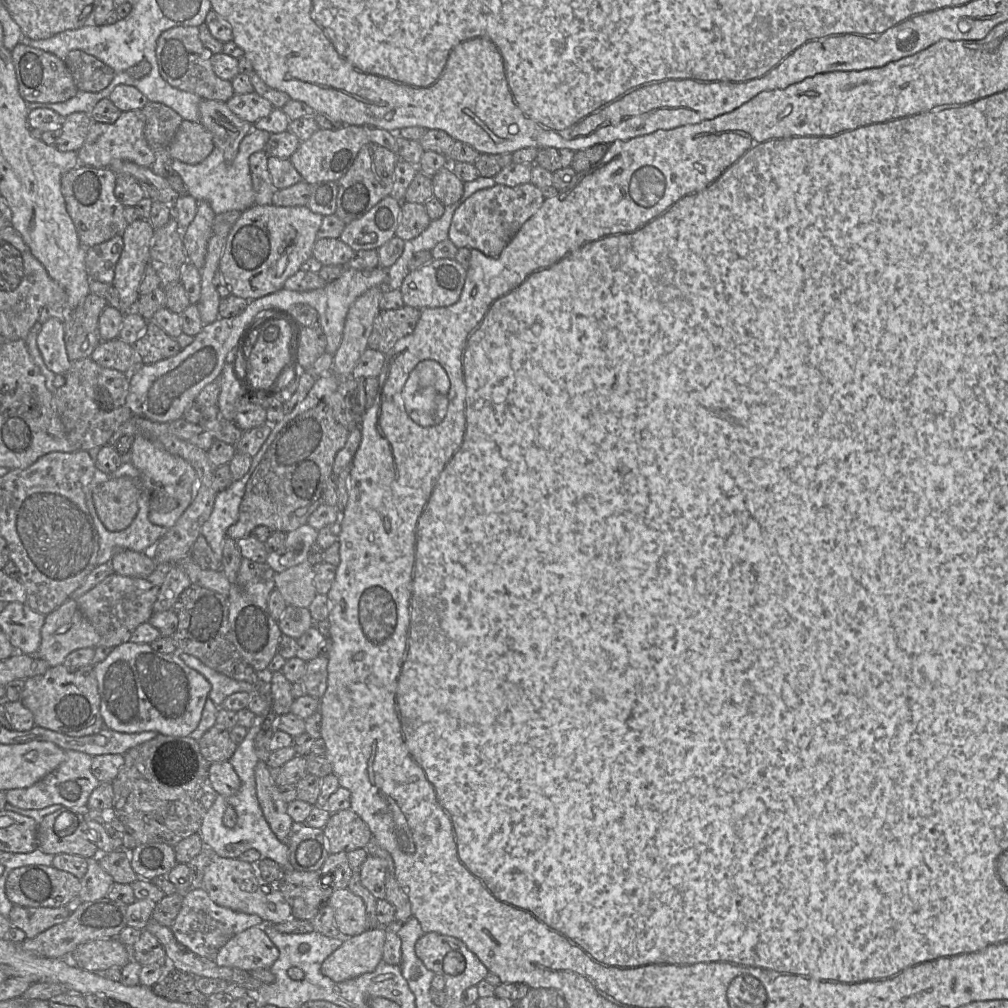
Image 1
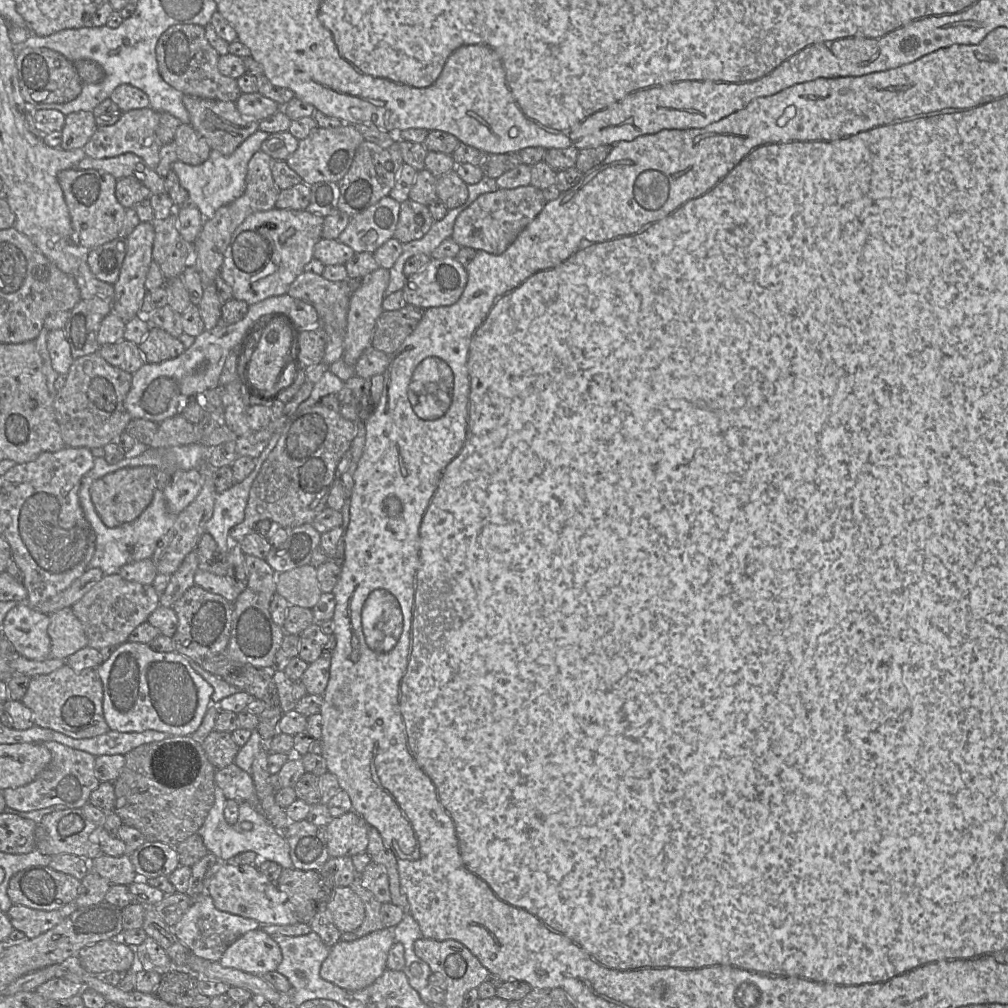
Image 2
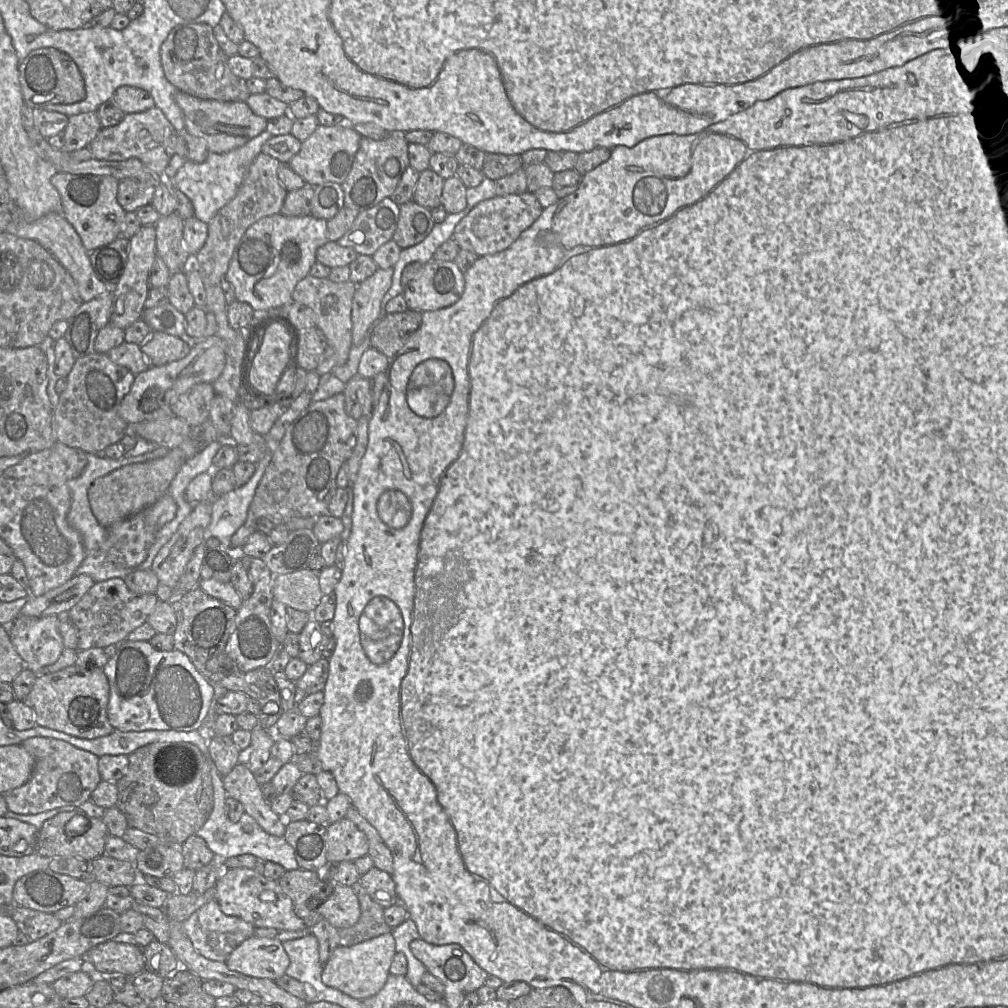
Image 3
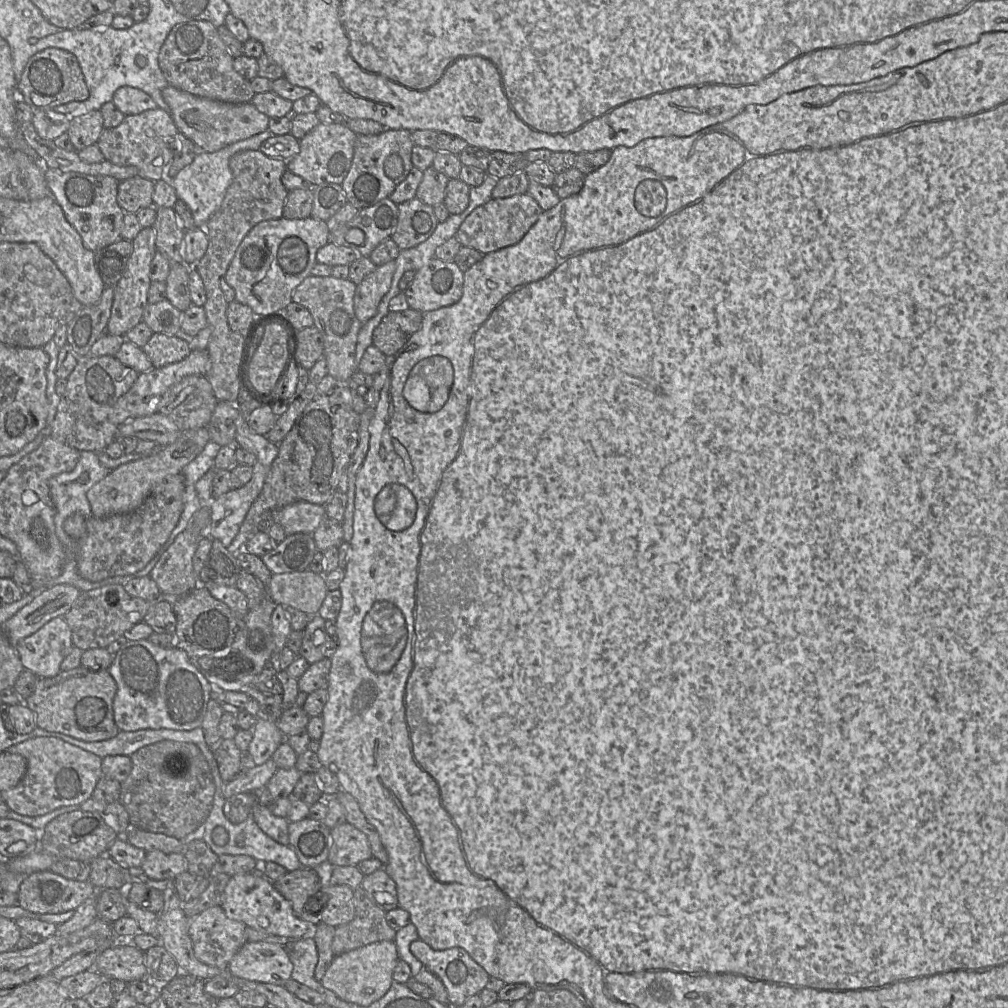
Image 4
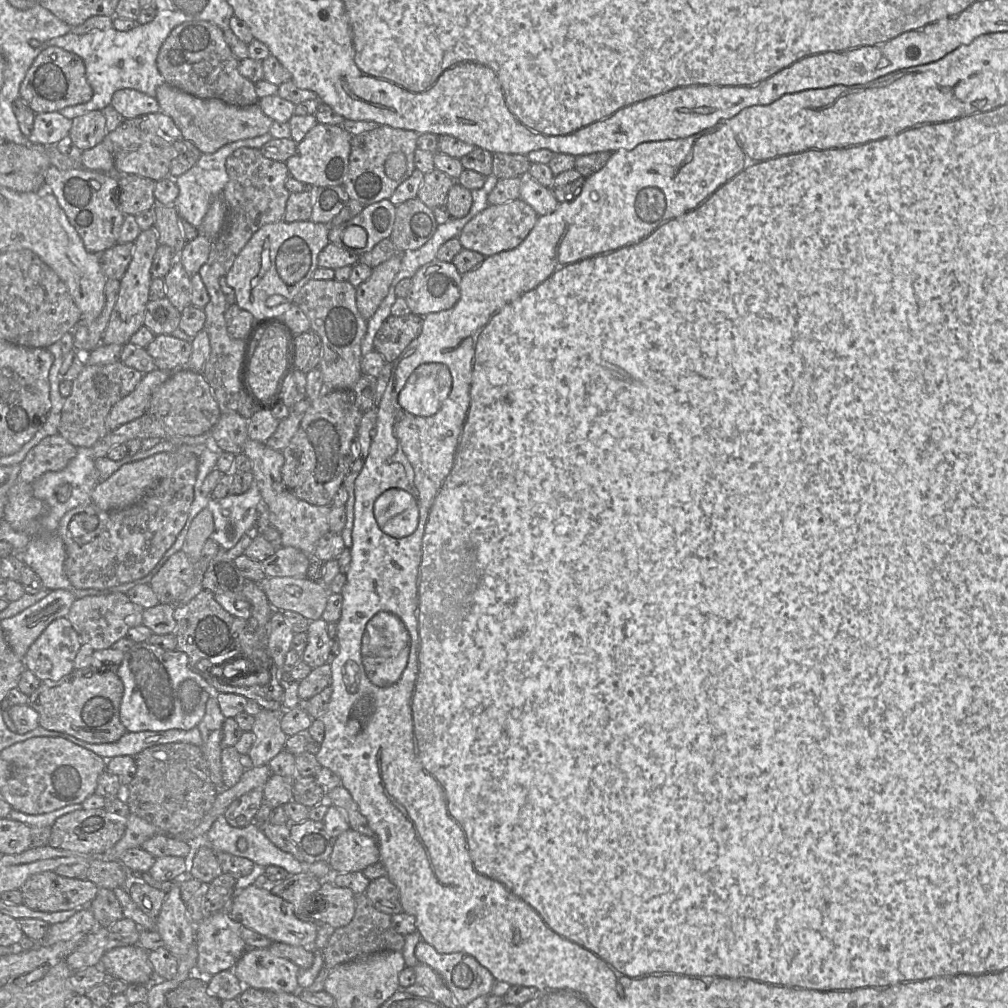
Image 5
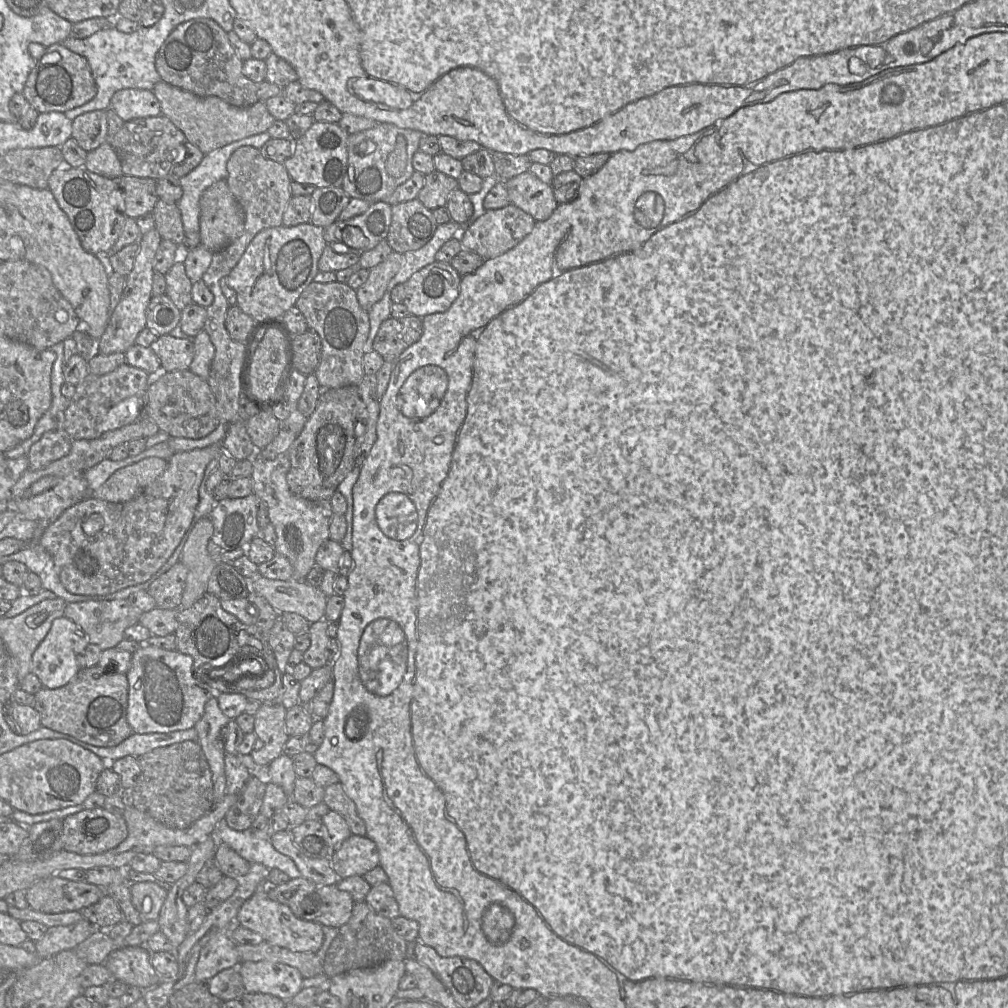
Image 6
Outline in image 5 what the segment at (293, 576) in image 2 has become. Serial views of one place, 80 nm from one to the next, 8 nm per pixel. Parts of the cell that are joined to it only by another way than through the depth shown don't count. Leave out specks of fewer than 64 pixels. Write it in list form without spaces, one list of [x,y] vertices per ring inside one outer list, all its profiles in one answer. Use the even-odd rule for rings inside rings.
[[[265,577],[258,584],[274,610],[290,610],[309,621],[322,617],[330,594],[321,581],[307,577]]]

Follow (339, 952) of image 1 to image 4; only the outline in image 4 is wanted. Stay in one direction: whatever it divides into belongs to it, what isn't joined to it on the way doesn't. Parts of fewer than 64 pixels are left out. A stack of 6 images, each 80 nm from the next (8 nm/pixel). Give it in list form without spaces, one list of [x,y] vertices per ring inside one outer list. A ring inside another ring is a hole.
[[[380,941],[337,955],[332,960],[321,984],[333,991],[340,999],[369,1006],[382,998],[390,989],[394,979],[393,972],[399,961],[396,943],[394,941]]]

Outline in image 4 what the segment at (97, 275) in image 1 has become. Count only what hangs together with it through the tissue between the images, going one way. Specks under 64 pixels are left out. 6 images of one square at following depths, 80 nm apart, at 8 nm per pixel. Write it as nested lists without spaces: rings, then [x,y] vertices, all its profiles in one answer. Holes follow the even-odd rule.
[[[119,239],[94,253],[95,268],[105,287],[115,288],[123,277],[132,252],[132,241]]]

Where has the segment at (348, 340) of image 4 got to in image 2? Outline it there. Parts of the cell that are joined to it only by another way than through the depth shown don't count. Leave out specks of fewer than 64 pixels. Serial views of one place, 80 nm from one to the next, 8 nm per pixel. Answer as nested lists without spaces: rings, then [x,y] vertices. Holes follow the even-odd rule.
[[[303,271],[291,283],[288,294],[295,300],[302,300],[311,304],[318,314],[318,324],[324,332],[341,333],[343,336],[346,331],[346,320],[348,308],[350,305],[350,297],[354,290],[354,286],[359,281],[350,281],[349,279],[341,281],[330,281],[322,275],[312,272]]]

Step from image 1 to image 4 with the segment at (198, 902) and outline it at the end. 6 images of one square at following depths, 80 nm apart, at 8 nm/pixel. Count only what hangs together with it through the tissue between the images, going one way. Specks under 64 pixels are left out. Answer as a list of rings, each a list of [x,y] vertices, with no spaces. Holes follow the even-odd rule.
[[[213,906],[190,919],[188,934],[199,961],[209,966],[227,969],[231,959],[246,943],[245,929],[244,923],[228,918],[221,906]]]

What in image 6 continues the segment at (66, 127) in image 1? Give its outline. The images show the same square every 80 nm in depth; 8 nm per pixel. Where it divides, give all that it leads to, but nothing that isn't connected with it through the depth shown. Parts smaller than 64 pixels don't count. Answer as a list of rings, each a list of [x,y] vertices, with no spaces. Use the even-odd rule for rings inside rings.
[[[88,111],[77,116],[72,121],[71,137],[86,152],[90,152],[107,142],[108,131],[106,111]]]

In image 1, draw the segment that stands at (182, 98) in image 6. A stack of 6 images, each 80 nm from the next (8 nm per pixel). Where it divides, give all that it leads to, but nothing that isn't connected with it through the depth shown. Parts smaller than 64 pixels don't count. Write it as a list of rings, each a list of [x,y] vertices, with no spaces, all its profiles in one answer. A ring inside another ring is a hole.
[[[201,100],[199,121],[211,134],[214,146],[222,151],[227,163],[236,158],[242,139],[254,128],[236,116],[225,102]]]

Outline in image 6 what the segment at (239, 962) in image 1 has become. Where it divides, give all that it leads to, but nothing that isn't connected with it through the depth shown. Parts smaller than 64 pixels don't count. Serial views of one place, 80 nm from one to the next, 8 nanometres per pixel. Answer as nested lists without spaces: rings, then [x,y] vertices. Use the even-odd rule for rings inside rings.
[[[247,961],[238,965],[245,991],[270,994],[290,1001],[302,989],[303,976],[292,966],[272,961]]]

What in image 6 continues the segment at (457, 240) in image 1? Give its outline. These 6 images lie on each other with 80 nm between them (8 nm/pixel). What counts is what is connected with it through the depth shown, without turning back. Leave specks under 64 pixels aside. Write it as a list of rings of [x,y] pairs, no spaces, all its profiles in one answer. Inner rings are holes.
[[[508,204],[502,208],[486,210],[482,216],[469,223],[458,237],[462,249],[474,251],[483,259],[490,259],[504,254],[519,244],[531,232],[535,222],[530,214],[513,204]]]

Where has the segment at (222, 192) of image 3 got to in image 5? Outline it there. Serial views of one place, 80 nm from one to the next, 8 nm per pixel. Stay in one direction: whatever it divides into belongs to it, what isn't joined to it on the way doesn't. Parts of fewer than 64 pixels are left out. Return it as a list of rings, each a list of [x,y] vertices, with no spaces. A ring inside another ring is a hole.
[[[265,133],[254,138],[229,143],[212,154],[202,154],[193,167],[179,177],[174,178],[179,189],[179,194],[174,203],[179,217],[190,223],[192,226],[199,228],[210,205],[216,198],[222,195],[228,182],[228,174],[226,171],[227,158],[234,151],[242,147],[260,149],[262,145],[268,142],[271,138],[273,137],[270,133]]]

